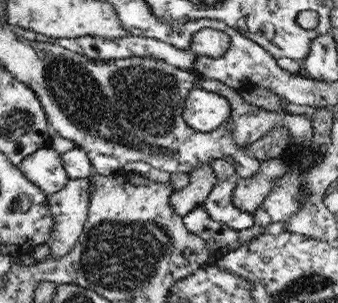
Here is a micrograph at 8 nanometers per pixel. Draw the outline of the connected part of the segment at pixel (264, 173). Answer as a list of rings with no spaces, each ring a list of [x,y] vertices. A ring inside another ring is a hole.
[[[271,158],[260,162],[258,172],[252,177],[237,177],[231,202],[244,213],[255,213],[271,192],[273,180],[288,170],[287,163],[284,158]]]

